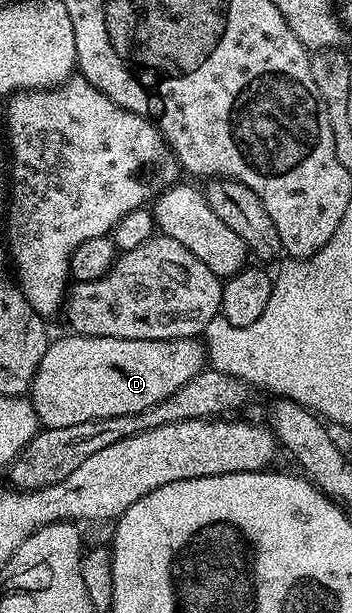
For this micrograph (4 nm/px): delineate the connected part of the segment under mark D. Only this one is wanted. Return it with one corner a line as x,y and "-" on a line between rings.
65,333
62,339
54,338
39,361
39,369
33,378
31,402
37,422
42,428
63,429
63,425
83,425
83,421
95,421
120,415
138,415
161,403
171,393
183,389
191,377
206,366
207,350
200,338
192,339
124,339
123,337
91,337

